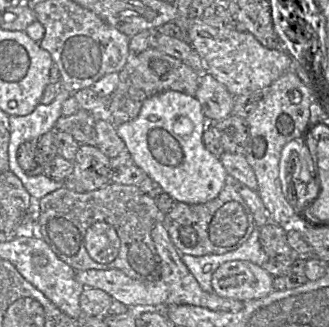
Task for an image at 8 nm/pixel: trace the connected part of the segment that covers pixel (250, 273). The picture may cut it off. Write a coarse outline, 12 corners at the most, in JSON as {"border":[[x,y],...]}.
{"border":[[249,261],[222,264],[212,287],[247,302],[273,291],[273,277]]}

